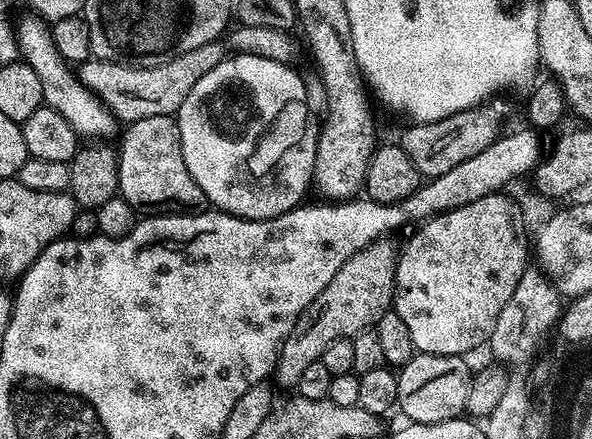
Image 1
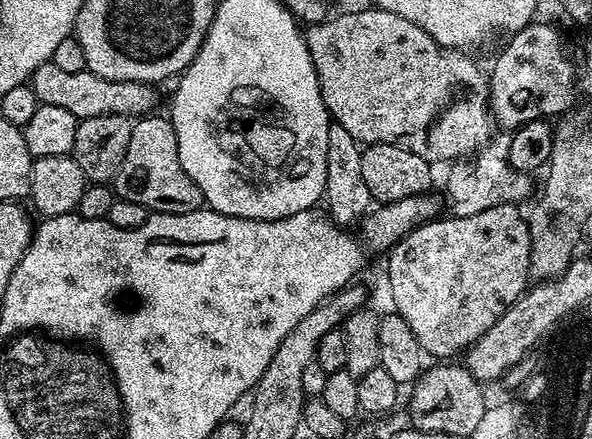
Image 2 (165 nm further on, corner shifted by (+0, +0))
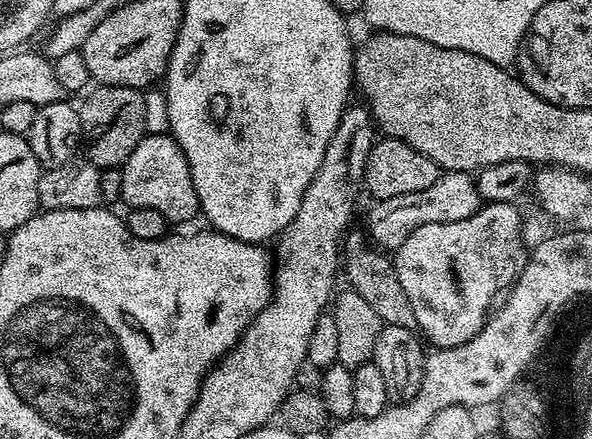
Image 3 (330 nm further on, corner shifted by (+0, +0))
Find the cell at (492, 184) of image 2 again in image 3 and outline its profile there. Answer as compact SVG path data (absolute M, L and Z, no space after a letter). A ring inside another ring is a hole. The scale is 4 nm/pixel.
M441 171L437 180L426 186L426 190L414 190L414 194L398 194L398 198L377 200L371 206L373 208L368 212L368 232L373 240L371 243L380 250L395 250L402 246L402 242L406 242L406 238L410 238L410 234L414 234L418 226L430 226L438 222L462 222L462 218L470 218L482 207L482 201L473 173Z

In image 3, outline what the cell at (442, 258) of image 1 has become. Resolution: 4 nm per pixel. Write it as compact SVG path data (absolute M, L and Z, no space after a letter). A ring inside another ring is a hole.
M485 203L470 218L462 218L462 222L418 226L414 234L410 234L410 238L406 238L406 242L395 249L394 263L398 280L402 282L402 290L406 290L406 298L410 298L416 328L429 345L432 343L436 348L453 348L470 342L470 338L484 329L489 316L512 291L512 285L524 269L526 259L524 236L520 233L520 212L516 207L515 203Z

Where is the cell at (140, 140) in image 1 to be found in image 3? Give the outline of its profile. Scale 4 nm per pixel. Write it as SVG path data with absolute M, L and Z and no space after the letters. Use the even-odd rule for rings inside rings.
M154 133L144 135L134 146L130 158L122 165L122 190L120 200L128 203L129 209L145 208L146 210L158 210L173 225L184 224L187 220L192 220L200 212L198 194L194 190L194 182L190 174L190 166L178 146L178 142L171 134Z

